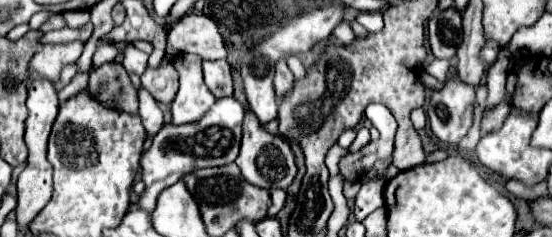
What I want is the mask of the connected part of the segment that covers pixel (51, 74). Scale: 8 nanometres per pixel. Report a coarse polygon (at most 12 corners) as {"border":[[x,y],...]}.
{"border":[[81,42],[45,44],[29,64],[29,78],[57,84],[61,68],[83,52]]}

